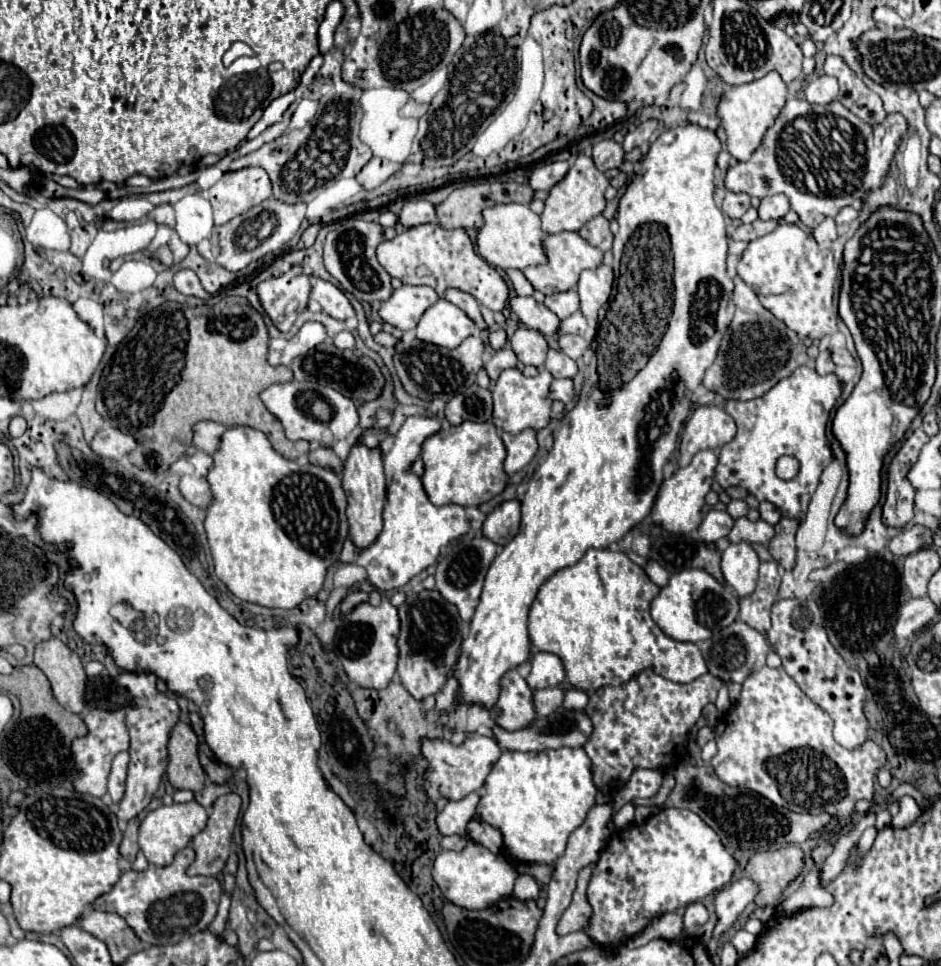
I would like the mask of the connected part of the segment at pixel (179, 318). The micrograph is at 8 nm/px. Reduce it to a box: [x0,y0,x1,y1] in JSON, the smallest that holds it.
[96,297,310,473]

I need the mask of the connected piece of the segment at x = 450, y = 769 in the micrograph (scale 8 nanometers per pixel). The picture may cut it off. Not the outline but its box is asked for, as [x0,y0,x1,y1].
[422,737,502,803]

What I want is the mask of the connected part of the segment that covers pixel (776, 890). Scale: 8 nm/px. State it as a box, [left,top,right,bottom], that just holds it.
[746,845,804,905]

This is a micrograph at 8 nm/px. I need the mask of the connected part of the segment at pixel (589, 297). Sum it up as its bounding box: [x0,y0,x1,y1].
[578,265,614,319]

